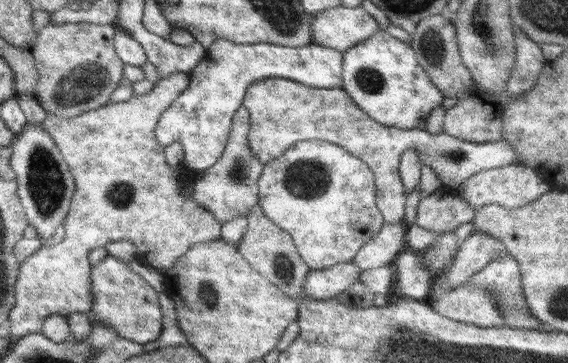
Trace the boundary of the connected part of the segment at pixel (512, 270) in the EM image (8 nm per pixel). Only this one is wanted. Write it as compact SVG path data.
M509 253L491 261L467 283L488 288L502 312L503 325L514 329L546 330L530 313L523 294L519 263Z

